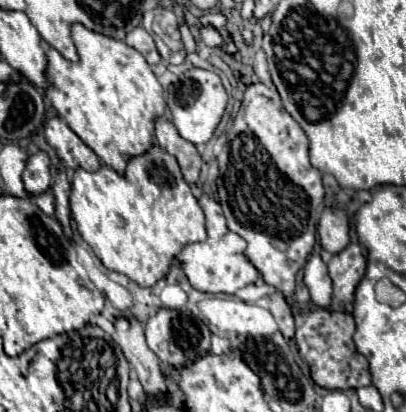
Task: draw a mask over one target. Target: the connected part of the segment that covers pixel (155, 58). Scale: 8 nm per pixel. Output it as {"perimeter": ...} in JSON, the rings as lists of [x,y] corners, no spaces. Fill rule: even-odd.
{"perimeter":[[[139,25],[137,29],[133,29],[133,33],[129,33],[129,37],[125,37],[125,43],[131,45],[133,49],[137,49],[149,65],[155,65],[161,61],[157,49],[155,49],[155,43],[153,43],[153,37]]]}

